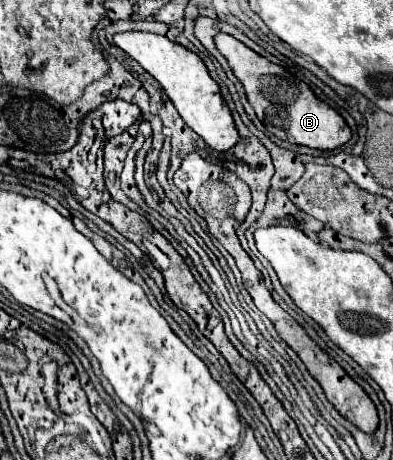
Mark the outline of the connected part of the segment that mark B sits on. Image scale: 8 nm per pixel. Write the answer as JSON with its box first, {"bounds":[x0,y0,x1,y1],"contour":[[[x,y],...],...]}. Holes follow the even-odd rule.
{"bounds":[214,33,352,151],"contour":[[[218,33],[214,41],[218,51],[226,57],[228,65],[232,67],[234,75],[242,81],[246,89],[246,97],[254,107],[258,119],[266,125],[266,129],[274,137],[288,143],[304,145],[310,149],[320,149],[320,151],[334,151],[352,137],[352,131],[344,121],[344,117],[336,113],[330,105],[320,101],[304,81],[298,81],[296,77],[292,77],[292,83],[290,83],[288,71],[270,63],[266,57],[258,55],[256,51],[252,51],[250,47],[246,47],[244,43],[240,43],[238,39],[226,33]],[[290,85],[292,85],[292,93],[288,93]]]}

